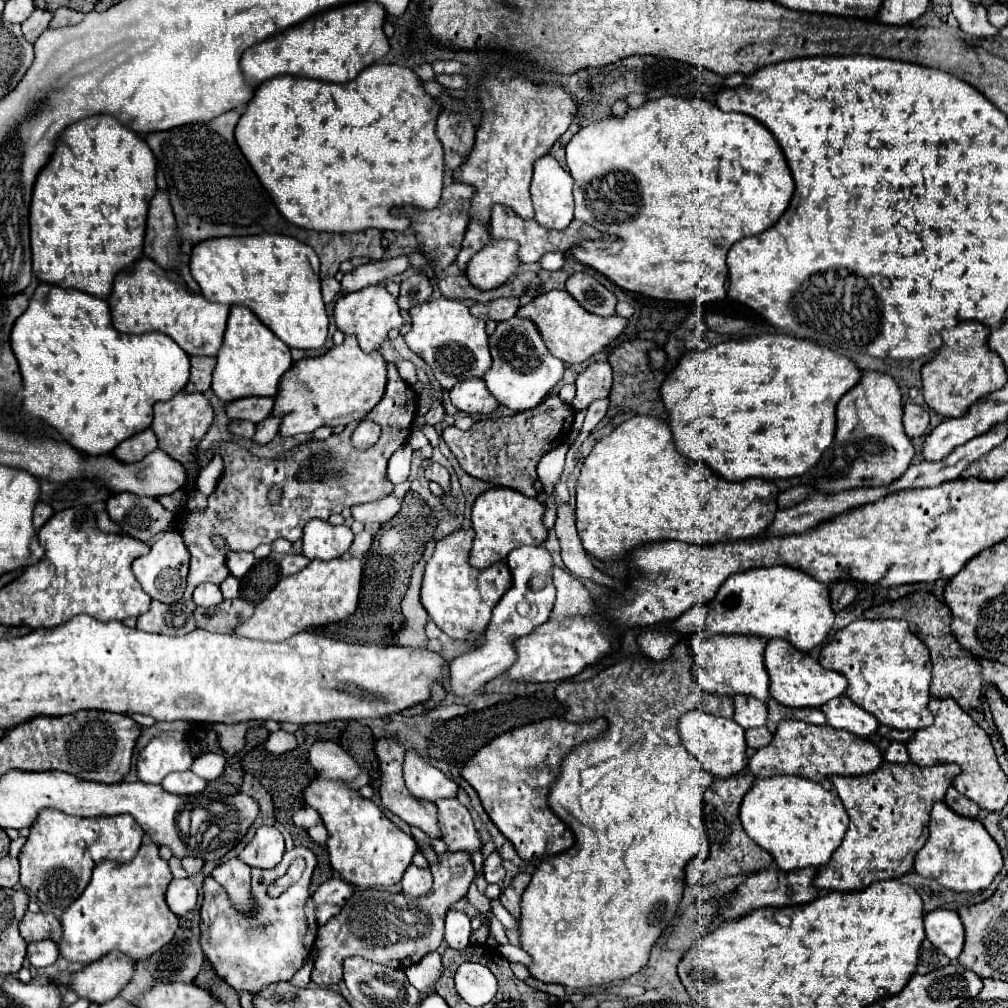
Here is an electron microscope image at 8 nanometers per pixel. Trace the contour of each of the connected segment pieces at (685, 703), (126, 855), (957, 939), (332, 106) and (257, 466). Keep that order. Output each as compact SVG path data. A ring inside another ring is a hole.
M684 643L674 645L672 657L666 657L662 661L654 661L648 657L624 659L620 663L604 667L598 675L594 675L586 681L560 683L556 689L556 699L566 707L566 713L564 713L566 721L588 723L596 717L604 717L608 721L608 729L596 741L584 741L584 743L576 745L562 759L560 773L558 773L556 781L550 785L548 805L572 829L576 841L568 851L554 855L554 857L546 857L540 863L540 867L534 871L530 885L526 887L526 891L522 895L520 941L522 941L522 949L532 957L532 965L528 967L532 977L536 977L542 983L558 983L558 985L566 985L566 987L574 987L574 989L588 989L588 987L602 987L602 985L612 983L616 979L626 979L626 977L638 973L642 967L646 967L654 943L658 941L658 937L670 925L670 921L674 919L674 915L678 911L678 903L680 903L684 887L686 887L686 871L684 869L686 869L688 861L695 857L707 859L710 845L708 835L702 825L702 795L704 795L704 789L708 789L708 785L712 785L712 775L700 767L700 763L696 761L696 757L692 757L692 753L688 753L688 749L684 749L684 743L682 743L682 737L678 731L678 721L684 713L688 713L692 709L702 709L710 715L732 719L734 705L732 705L732 699L728 699L728 697L712 697L712 695L700 691L700 687L694 681L694 673L692 673L690 649Z
M44 809L40 811L36 823L30 827L28 841L18 855L20 883L24 889L36 893L42 903L64 909L82 895L90 883L90 875L96 863L108 859L130 863L142 845L142 837L142 827L130 815L80 819L62 811Z
M936 909L924 917L924 925L930 943L952 961L958 959L964 945L964 925L958 913L950 909Z
M374 63L366 67L356 79L346 81L346 83L324 83L324 81L314 81L314 79L302 79L302 77L276 77L268 79L262 83L250 103L246 105L244 115L240 117L236 125L236 141L248 163L252 165L254 173L258 175L260 183L266 187L270 197L274 199L278 211L294 225L304 227L304 229L314 229L314 231L330 231L330 233L346 233L346 231L364 231L364 229L388 229L388 231L404 231L408 229L408 219L406 217L392 217L390 209L392 207L402 207L402 205L412 205L418 209L434 209L440 201L442 193L442 179L444 179L444 153L442 153L442 143L436 137L436 121L444 109L436 103L434 97L426 93L422 87L422 79L408 67L402 65L386 65L386 63Z
M388 363L386 393L382 401L368 413L368 419L382 427L382 435L376 445L366 451L356 451L350 445L350 435L356 429L358 421L348 423L340 435L330 435L326 441L308 441L276 459L260 459L234 441L220 441L216 449L206 451L206 455L202 457L204 463L212 461L218 453L224 459L224 473L214 493L208 495L206 509L186 509L182 515L176 517L176 529L182 533L184 545L192 555L188 587L184 591L186 605L192 605L192 591L200 583L220 585L230 575L224 553L220 553L210 543L212 535L222 535L228 549L236 553L250 553L262 543L272 545L276 539L288 539L290 543L298 541L302 537L304 525L310 519L328 521L332 513L340 513L344 507L354 507L390 495L394 485L386 479L386 465L390 455L410 437L410 429L418 409L416 401L418 397L412 387L408 389L406 399L406 383L398 375L396 365ZM272 487L282 489L282 497L278 503L268 501L268 493Z

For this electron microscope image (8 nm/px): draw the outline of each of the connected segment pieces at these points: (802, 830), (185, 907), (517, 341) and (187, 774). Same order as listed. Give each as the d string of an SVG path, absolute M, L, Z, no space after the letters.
M798 775L758 779L742 799L740 821L748 837L766 849L780 869L826 865L848 829L848 813L840 797Z
M188 877L172 879L166 891L166 903L172 909L172 913L182 917L184 913L192 911L192 907L196 907L196 901L198 901L198 889Z
M512 317L498 323L496 331L490 335L490 355L492 367L482 379L488 391L512 411L538 407L564 373L564 363L546 349L538 327L524 317Z
M182 771L182 773L170 773L160 785L164 791L174 795L196 795L204 791L208 781L192 771Z

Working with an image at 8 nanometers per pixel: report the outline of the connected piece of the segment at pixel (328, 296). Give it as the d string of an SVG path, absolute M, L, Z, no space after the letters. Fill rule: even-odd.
M328 277L322 281L322 295L324 295L324 303L330 303L334 301L334 297L338 295L340 291L340 283L334 279L334 277Z

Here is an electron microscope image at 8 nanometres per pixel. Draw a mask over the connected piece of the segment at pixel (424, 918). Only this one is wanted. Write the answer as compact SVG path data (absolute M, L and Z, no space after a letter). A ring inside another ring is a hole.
M444 853L438 865L430 865L430 871L434 885L426 897L400 901L400 893L356 889L344 909L318 929L318 957L314 961L312 981L318 985L336 985L343 979L344 959L354 955L400 969L404 959L406 965L414 965L420 963L424 955L438 949L444 939L444 917L450 905L466 895L476 871L468 853Z

